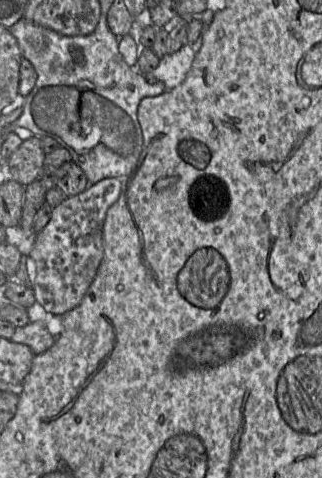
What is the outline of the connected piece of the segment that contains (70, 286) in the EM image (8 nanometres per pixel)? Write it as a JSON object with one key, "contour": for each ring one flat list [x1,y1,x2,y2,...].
{"contour":[[105,178,89,185,80,194,67,197,52,210,45,228,36,234,29,256,35,261,33,291,36,302,53,315,79,305,93,282,104,255,103,230,108,209,118,200,122,184,118,178]]}

